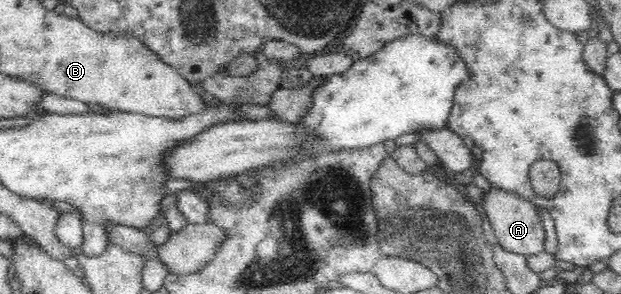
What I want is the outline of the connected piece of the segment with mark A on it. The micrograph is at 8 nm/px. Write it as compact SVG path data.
M492 186L490 191L484 192L483 208L494 235L503 249L526 257L545 252L546 230L537 206L531 201L516 193Z

